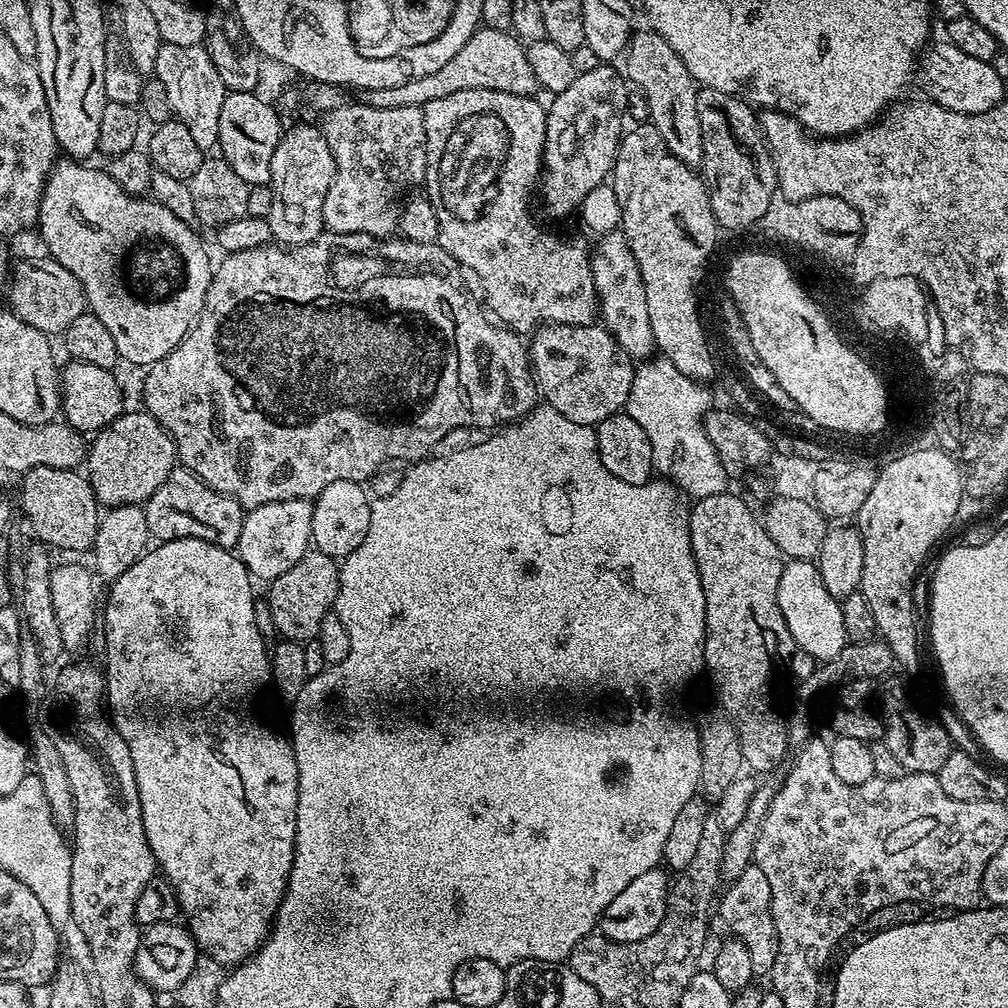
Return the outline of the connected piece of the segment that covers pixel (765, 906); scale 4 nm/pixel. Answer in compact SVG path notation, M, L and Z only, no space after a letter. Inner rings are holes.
M750 863L742 874L738 874L723 889L719 897L720 920L729 928L735 939L741 940L750 950L750 962L757 973L771 973L776 957L776 931L772 917L772 899L770 898L770 882L766 882L766 874L756 863ZM728 887L728 889L726 889Z

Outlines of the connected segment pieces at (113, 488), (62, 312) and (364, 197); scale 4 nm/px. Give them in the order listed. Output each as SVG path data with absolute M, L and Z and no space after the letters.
M126 410L112 424L91 437L86 452L86 468L92 471L90 481L93 494L101 505L109 509L124 505L143 505L173 475L178 464L176 444L170 433L155 416L146 410Z
M49 256L32 258L18 263L17 266L15 263L8 290L10 290L8 304L11 311L24 324L34 326L35 329L42 330L49 336L65 333L72 321L88 308L85 291L82 290L78 278Z
M359 102L329 111L322 134L334 154L336 173L324 203L324 226L330 232L361 232L388 238L397 231L401 213L396 203L424 184L426 122L423 107L382 110Z

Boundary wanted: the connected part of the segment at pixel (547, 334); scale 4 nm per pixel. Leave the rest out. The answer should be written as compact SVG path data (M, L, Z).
M545 323L533 331L530 339L529 361L539 393L543 399L546 398L545 403L549 407L558 410L570 422L595 427L627 405L636 366L631 357L619 350L616 340L603 325Z

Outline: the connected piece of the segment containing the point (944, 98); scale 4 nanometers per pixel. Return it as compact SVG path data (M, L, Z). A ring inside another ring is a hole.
M947 40L933 43L928 49L928 57L920 64L929 84L931 99L944 109L955 113L985 113L992 109L1006 94L1006 81L999 76L991 61L973 58Z

